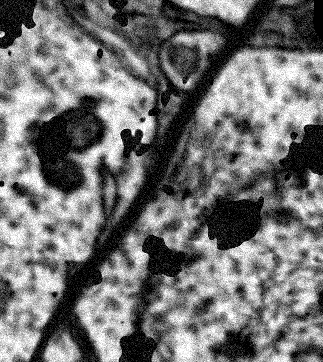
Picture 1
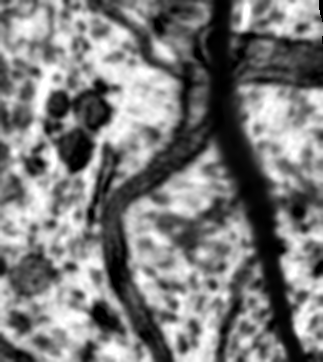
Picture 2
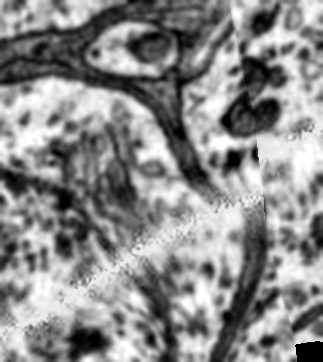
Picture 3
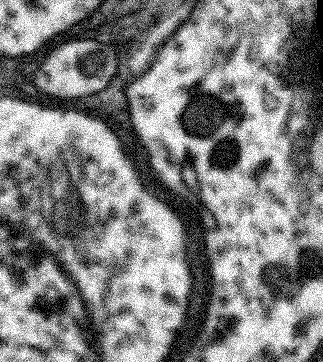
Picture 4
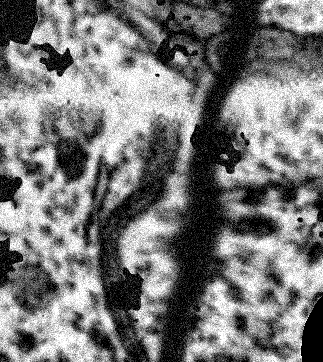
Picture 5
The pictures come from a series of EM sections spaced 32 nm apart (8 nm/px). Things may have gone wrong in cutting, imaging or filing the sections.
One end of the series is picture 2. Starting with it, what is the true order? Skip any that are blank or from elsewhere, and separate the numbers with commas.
2, 5, 1, 4, 3

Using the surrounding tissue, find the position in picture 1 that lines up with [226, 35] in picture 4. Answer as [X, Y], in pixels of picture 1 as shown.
[44, 57]

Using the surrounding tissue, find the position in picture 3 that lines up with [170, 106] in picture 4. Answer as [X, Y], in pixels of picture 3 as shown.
[218, 109]

